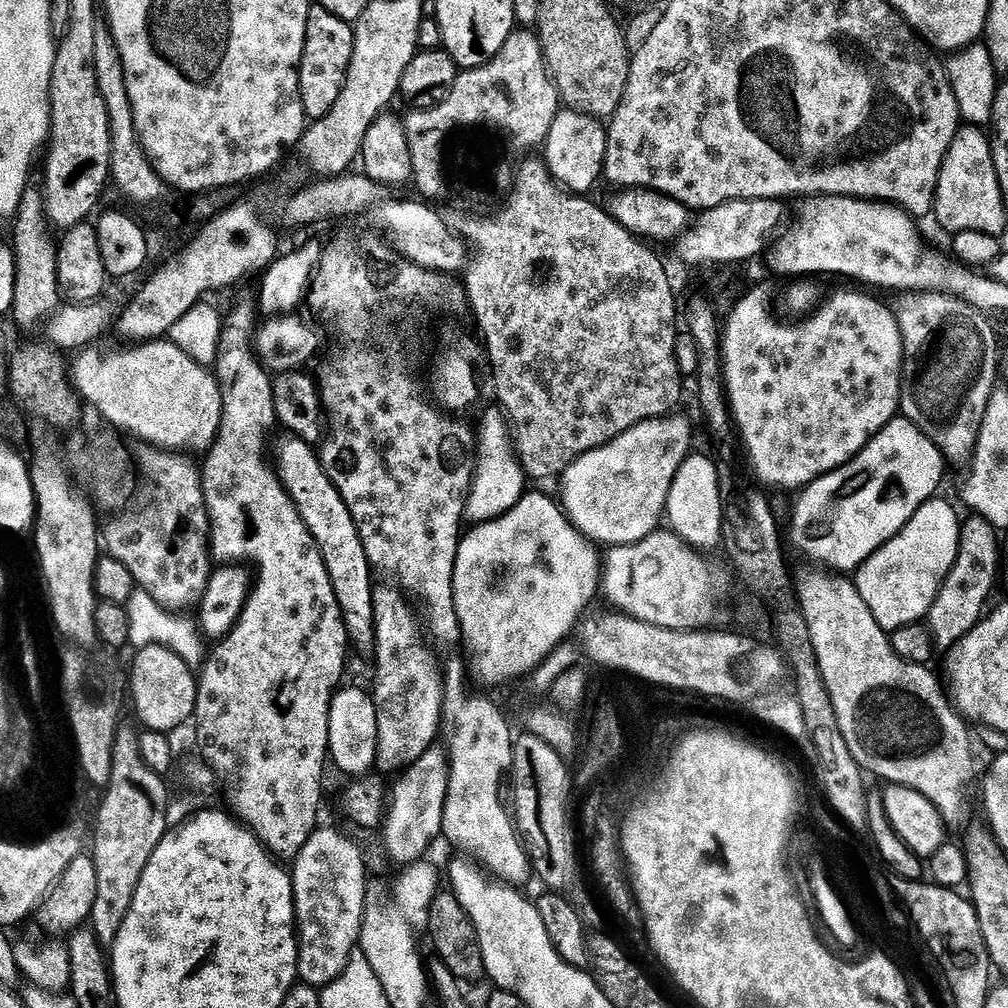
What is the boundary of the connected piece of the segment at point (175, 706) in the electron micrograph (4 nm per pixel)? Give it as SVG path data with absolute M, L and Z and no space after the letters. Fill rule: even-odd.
M151 645L149 648L139 649L135 653L136 661L132 664L132 680L130 676L130 700L136 703L136 716L144 723L143 727L150 732L172 734L175 728L191 721L196 715L196 685L197 673L178 654L171 652L161 645Z

